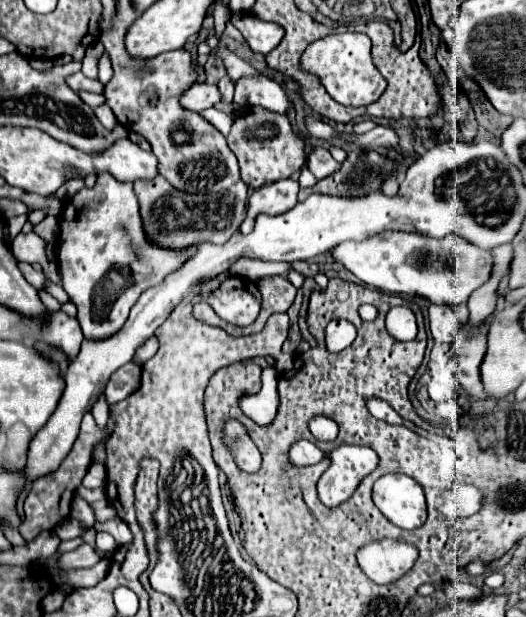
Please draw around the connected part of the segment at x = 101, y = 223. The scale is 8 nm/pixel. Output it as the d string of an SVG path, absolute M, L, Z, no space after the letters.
M102 173L92 189L80 189L74 197L70 197L68 211L62 211L60 215L58 245L60 245L58 265L62 271L62 287L78 307L78 321L84 339L94 341L108 339L114 333L118 333L124 321L128 319L132 305L138 301L140 293L162 283L162 279L168 273L180 267L194 253L194 249L188 249L186 253L176 255L176 251L168 251L148 243L144 237L144 229L140 225L138 199L134 195L132 185L120 185L120 181L108 177L108 173Z

